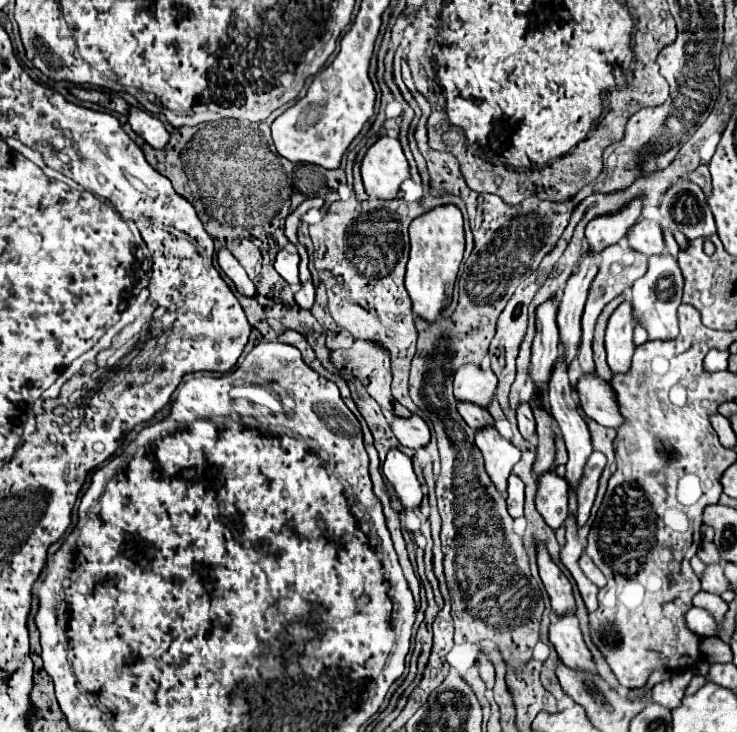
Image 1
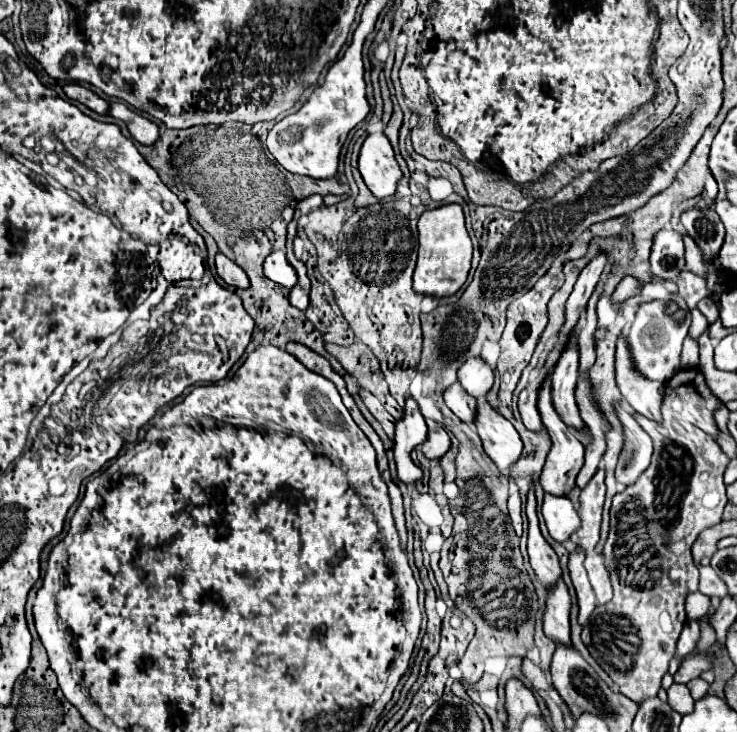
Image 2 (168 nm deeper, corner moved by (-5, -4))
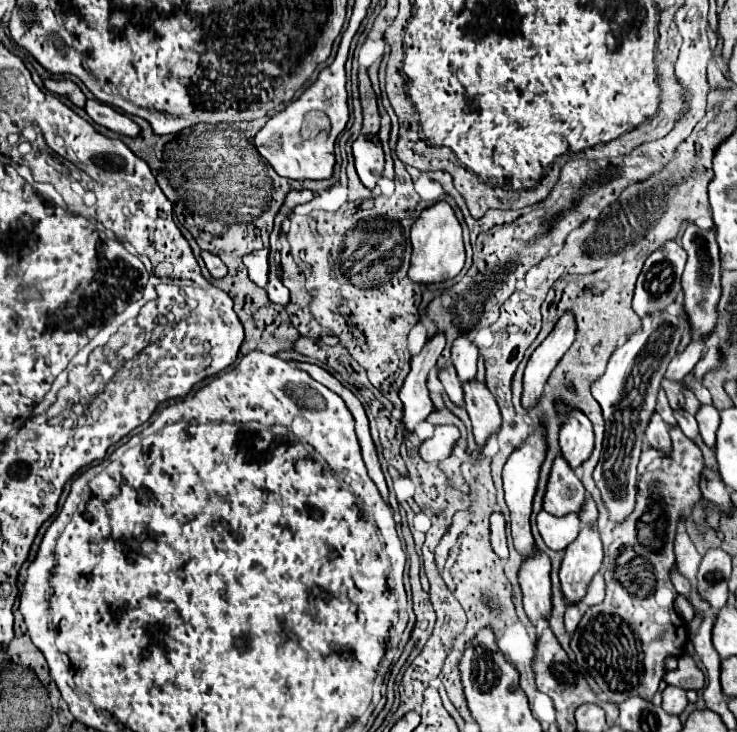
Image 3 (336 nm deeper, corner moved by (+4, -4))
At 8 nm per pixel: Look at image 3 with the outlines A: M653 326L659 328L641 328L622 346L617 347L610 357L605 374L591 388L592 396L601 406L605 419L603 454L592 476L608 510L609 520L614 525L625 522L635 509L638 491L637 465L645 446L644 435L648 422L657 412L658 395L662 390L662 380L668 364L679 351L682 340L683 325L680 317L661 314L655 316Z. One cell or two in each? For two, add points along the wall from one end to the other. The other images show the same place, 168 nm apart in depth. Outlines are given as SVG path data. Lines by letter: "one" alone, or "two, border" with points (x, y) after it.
A: one

